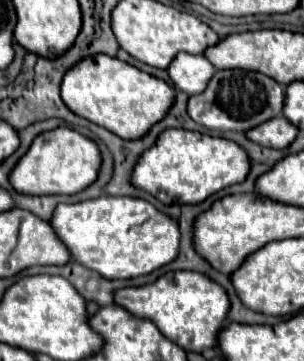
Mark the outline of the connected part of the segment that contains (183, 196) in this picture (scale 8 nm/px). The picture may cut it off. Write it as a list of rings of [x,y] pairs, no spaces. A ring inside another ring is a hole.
[[[165,130],[153,148],[143,152],[131,180],[163,204],[201,204],[215,192],[239,184],[251,170],[251,158],[237,142],[189,130]]]

